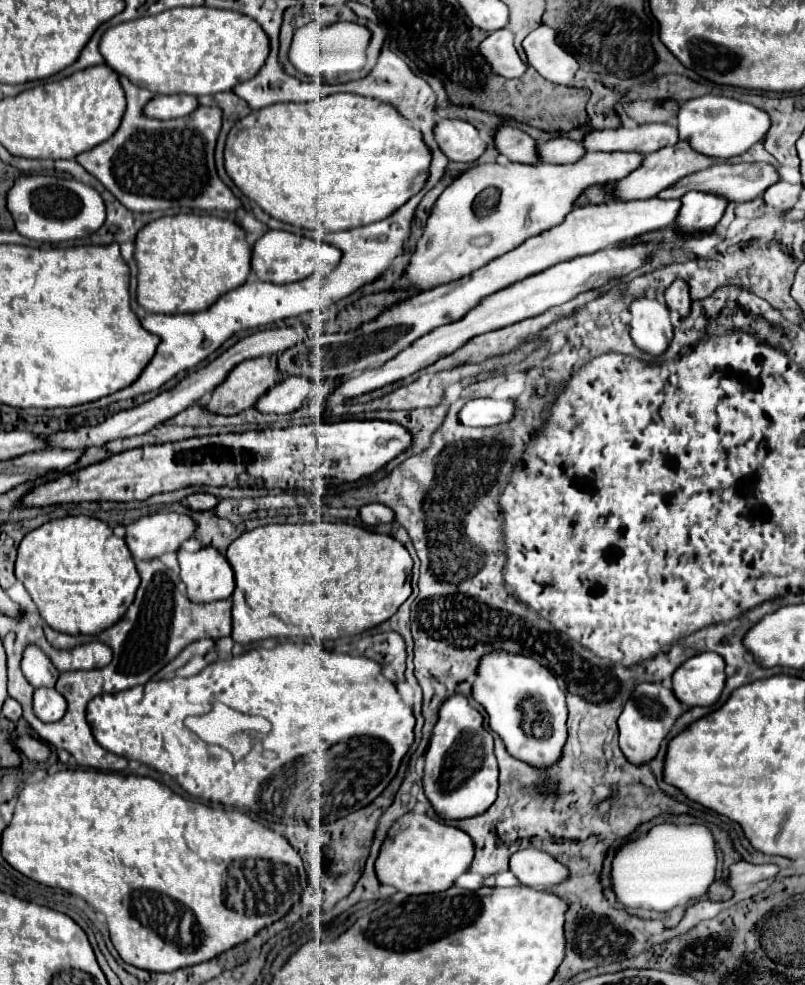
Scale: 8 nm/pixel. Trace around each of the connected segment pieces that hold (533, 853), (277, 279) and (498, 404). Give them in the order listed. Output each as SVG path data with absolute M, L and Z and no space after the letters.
M537 848L519 850L511 856L509 870L529 888L547 890L567 878L567 868Z
M269 230L251 248L251 272L263 282L289 284L303 280L313 272L321 272L321 274L331 272L331 268L335 268L335 264L339 262L339 256L341 252L337 248L317 242L313 238L305 238L281 230Z
M475 398L461 408L459 420L465 426L495 426L513 420L515 410L517 410L517 402L513 398L507 400Z

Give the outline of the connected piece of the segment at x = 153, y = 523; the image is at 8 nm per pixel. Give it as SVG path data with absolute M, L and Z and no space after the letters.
M159 512L127 526L125 542L135 560L153 560L167 552L177 552L195 530L197 522L189 514Z

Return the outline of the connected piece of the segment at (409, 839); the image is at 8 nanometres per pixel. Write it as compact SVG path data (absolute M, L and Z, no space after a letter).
M407 812L387 830L375 872L381 884L389 884L405 894L431 894L453 886L455 878L467 872L471 860L473 844L463 830L435 822L427 814Z

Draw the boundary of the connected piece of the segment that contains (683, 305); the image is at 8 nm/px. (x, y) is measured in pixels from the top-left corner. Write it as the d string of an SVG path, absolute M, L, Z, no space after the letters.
M675 280L667 290L665 290L665 296L663 296L665 304L669 310L675 310L679 314L679 318L685 318L691 310L691 296L689 296L689 288L687 288L687 282L683 280Z

